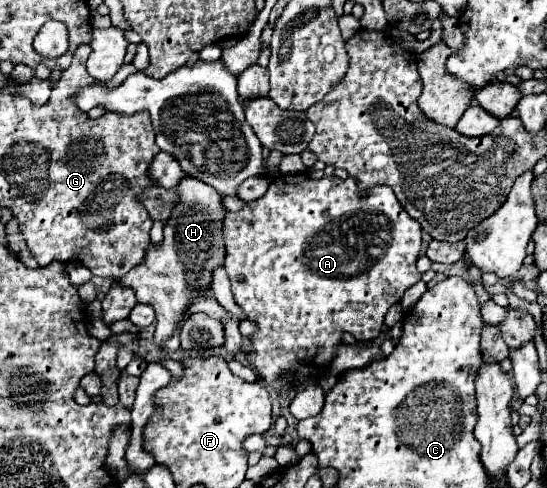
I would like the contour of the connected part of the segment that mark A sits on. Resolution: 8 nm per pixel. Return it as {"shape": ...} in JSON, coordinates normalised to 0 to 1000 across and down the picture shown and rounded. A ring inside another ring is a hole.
{"shape":[[[508,359],[505,367],[497,367],[486,400],[479,400],[468,412],[450,416],[439,432],[417,432],[410,445],[410,502],[413,502],[413,559],[420,568],[424,580],[424,600],[428,600],[428,617],[442,629],[446,645],[453,658],[468,662],[468,678],[457,691],[461,707],[450,719],[457,748],[468,756],[472,777],[483,777],[501,801],[512,801],[516,789],[527,793],[527,822],[534,826],[534,818],[541,814],[541,805],[556,793],[556,777],[567,768],[589,768],[603,740],[614,732],[614,715],[625,707],[625,686],[640,682],[651,699],[680,699],[695,686],[698,670],[702,670],[702,645],[706,637],[720,625],[731,621],[739,596],[746,588],[753,588],[757,580],[768,576],[768,555],[761,551],[761,535],[764,535],[764,518],[768,518],[768,477],[771,465],[764,453],[757,453],[728,416],[724,400],[717,395],[713,383],[706,379],[691,379],[684,383],[673,404],[658,404],[654,400],[654,379],[644,363],[636,367],[618,367],[614,359],[592,359],[589,367],[570,367],[559,359]],[[548,744],[574,744],[574,752],[581,760],[541,760]]]}

